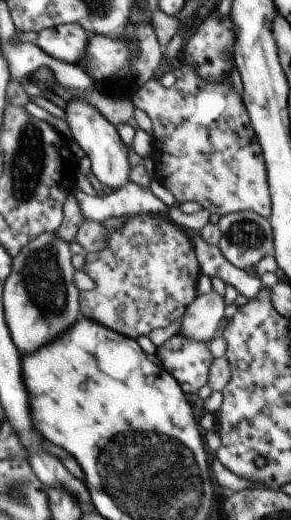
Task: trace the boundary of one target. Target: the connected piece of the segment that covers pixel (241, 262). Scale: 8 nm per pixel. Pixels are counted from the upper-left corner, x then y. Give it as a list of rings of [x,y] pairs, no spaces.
[[[252,211],[228,213],[218,219],[218,251],[236,269],[250,271],[264,255],[274,255],[272,225]]]

